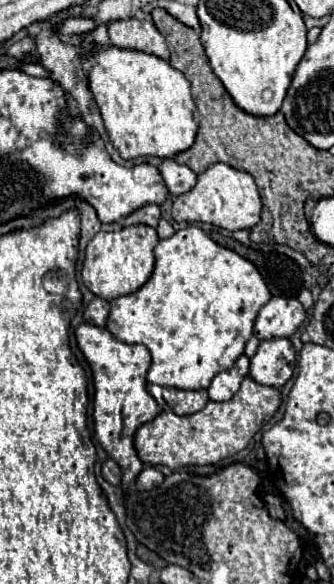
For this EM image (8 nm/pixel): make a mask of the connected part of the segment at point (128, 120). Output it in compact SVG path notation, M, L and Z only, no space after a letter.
M98 46L92 56L96 60L96 66L90 72L90 90L100 108L108 138L124 160L134 160L142 156L174 158L194 144L198 132L196 104L190 94L190 84L182 72L178 72L158 56L138 50L122 50L116 46Z

